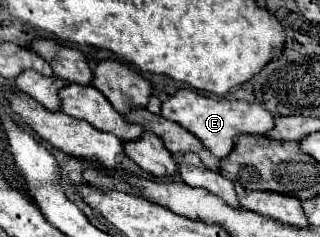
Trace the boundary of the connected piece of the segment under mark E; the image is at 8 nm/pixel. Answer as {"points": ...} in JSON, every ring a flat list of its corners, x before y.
{"points":[[178,89,172,97,168,97,162,103,162,115,170,121,176,121,192,135,196,135,202,141,202,145,216,157,226,157,230,153,236,135,240,135,240,133,264,135,274,125,274,117,262,105,248,103,248,101,214,99,214,97,198,95,192,89]]}

